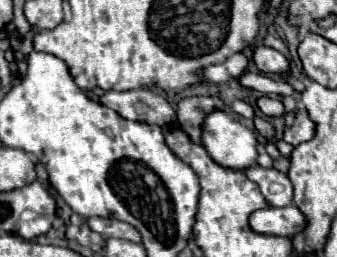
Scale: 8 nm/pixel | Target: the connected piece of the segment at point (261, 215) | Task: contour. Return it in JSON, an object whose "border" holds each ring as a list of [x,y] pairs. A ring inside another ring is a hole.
{"border":[[[296,205],[288,207],[268,207],[260,209],[250,215],[250,227],[258,233],[266,235],[284,235],[284,237],[294,237],[304,231],[306,227],[306,217]]]}

